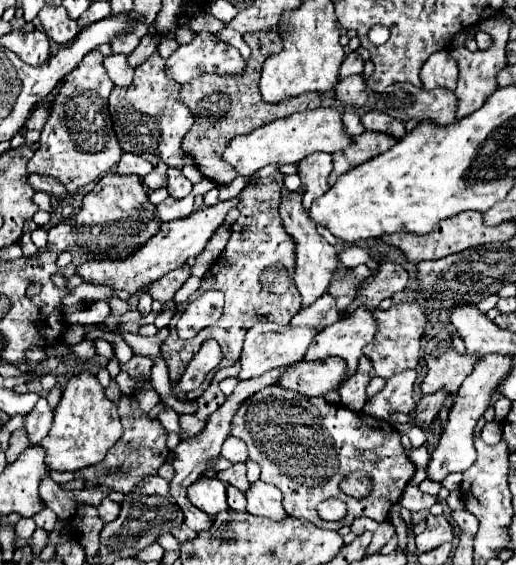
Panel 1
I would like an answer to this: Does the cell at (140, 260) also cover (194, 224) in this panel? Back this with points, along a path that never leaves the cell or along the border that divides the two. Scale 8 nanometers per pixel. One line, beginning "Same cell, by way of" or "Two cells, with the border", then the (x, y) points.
Same cell, by way of (167, 244)

